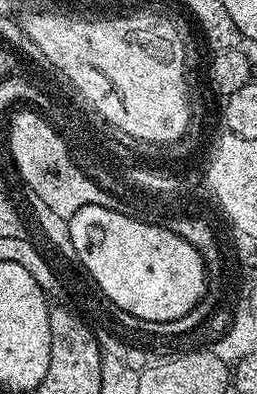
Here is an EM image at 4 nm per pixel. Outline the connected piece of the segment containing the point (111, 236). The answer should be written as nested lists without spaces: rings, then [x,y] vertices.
[[[99,202],[76,210],[70,224],[72,243],[88,272],[104,292],[122,310],[148,322],[166,323],[188,315],[201,305],[206,293],[207,270],[202,256],[182,235],[177,236],[158,225],[138,221],[136,217],[124,217],[117,207]]]

